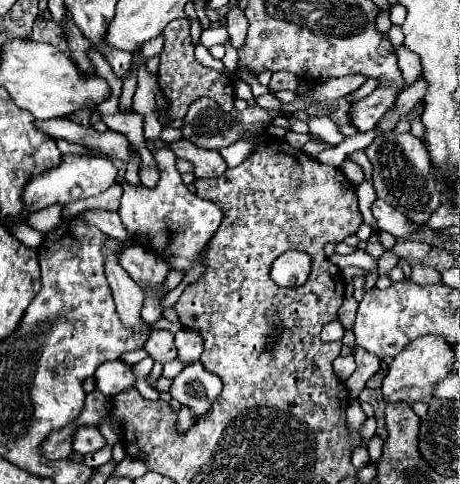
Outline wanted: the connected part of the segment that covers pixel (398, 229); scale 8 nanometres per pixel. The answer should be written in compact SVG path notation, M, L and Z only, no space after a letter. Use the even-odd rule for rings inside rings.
M377 198L377 200L371 204L371 214L373 214L373 218L375 218L375 224L377 224L381 230L393 234L395 238L419 230L419 226L411 224L401 212L397 212L393 206L389 206L389 204L387 204L385 200L381 200L381 198Z

